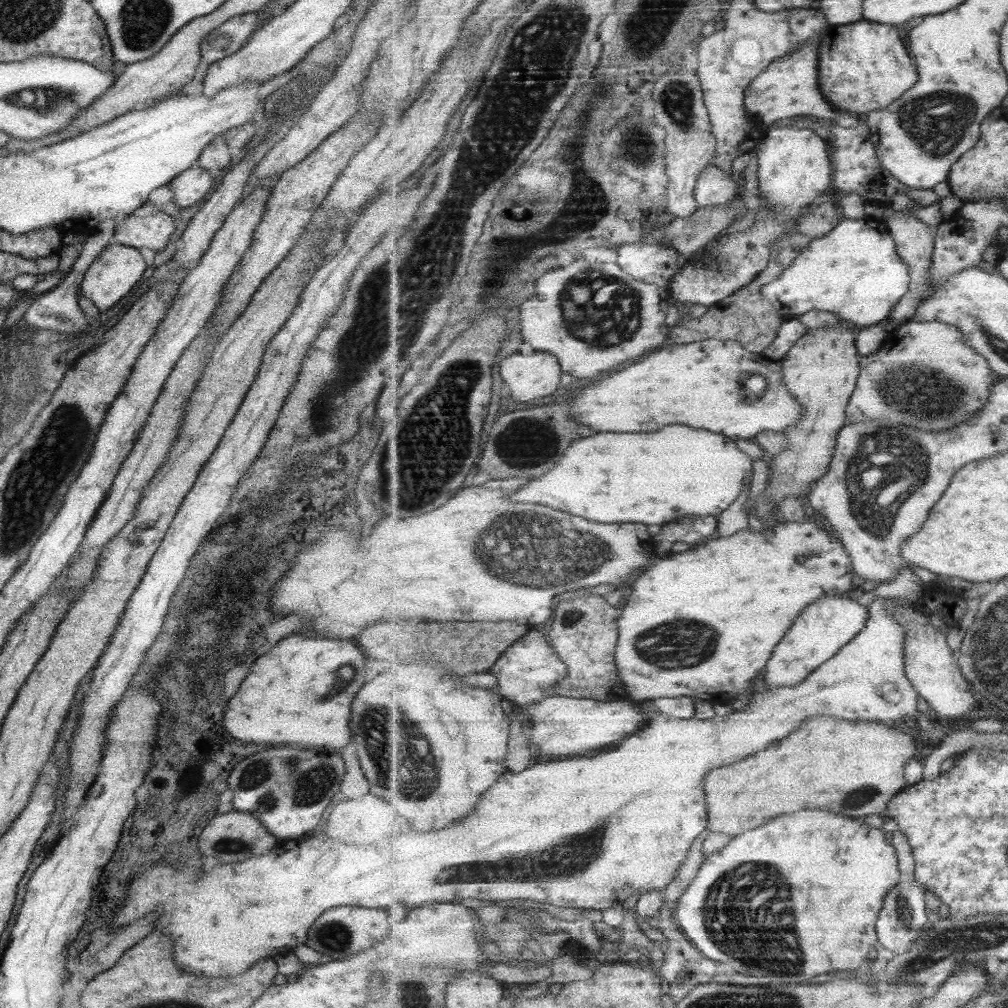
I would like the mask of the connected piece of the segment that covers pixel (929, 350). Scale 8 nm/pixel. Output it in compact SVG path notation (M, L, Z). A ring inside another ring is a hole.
M915 318L890 331L883 346L869 356L862 356L860 365L862 370L857 388L847 408L847 425L883 418L907 426L917 426L929 432L941 432L945 428L965 423L979 413L989 403L987 398L991 397L993 385L998 380L989 361L966 341L964 334L955 325L937 321L923 322ZM955 388L961 394L957 402Z

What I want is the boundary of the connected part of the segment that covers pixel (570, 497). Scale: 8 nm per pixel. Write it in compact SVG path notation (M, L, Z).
M673 424L673 426L667 426L667 428L663 428L659 432L653 432L653 434L645 434L645 432L596 432L595 436L574 440L567 449L565 456L560 458L559 463L553 469L549 468L549 472L541 476L531 477L530 482L522 486L517 492L510 494L510 497L515 502L547 504L551 508L571 512L575 516L583 516L583 518L589 518L589 520L600 523L639 523L665 526L684 516L718 517L733 504L733 500L737 500L737 496L741 496L741 492L745 490L745 487L751 484L751 480L753 480L753 462L745 452L741 452L737 448L735 440L718 432L695 430L695 428L689 428L689 426Z

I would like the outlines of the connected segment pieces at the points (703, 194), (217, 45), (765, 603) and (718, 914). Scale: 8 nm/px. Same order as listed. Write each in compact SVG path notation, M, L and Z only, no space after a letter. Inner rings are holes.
M716 164L700 174L695 189L695 200L700 207L727 204L735 200L737 184L731 175Z
M256 12L228 18L200 42L200 59L211 64L235 54L255 31L256 22Z
M806 516L803 522L779 522L777 526L771 526L769 532L753 532L743 530L729 538L707 539L701 543L703 546L695 550L687 550L683 554L672 554L665 558L656 558L650 566L645 568L636 578L633 584L633 591L624 605L622 615L619 617L618 625L620 630L619 642L616 648L616 664L618 665L619 676L626 685L626 691L630 698L636 701L649 701L663 697L691 697L695 700L701 699L713 704L728 704L743 693L751 691L751 682L759 676L759 672L766 671L766 664L773 656L773 650L783 640L783 636L793 626L795 618L813 602L817 602L823 596L849 596L849 592L855 590L853 584L854 564L849 556L842 540L831 530L821 530L815 522L815 518Z
M801 810L801 812L795 812L795 814L777 816L777 818L769 820L765 826L759 826L751 832L745 832L745 834L737 836L727 846L727 850L717 852L707 860L711 864L701 866L701 870L697 874L697 880L687 888L689 892L685 891L675 908L675 916L683 934L711 960L731 964L741 974L773 976L775 980L783 980L787 984L793 984L793 982L801 984L801 982L805 982L813 976L829 974L829 972L835 972L835 970L855 970L855 968L859 968L863 964L863 960L867 960L867 956L871 954L871 948L873 948L871 944L877 944L875 924L877 924L879 912L883 908L883 900L902 881L897 849L892 843L887 842L883 829L871 828L868 825L863 826L855 818L839 816L839 814L825 812L825 810Z

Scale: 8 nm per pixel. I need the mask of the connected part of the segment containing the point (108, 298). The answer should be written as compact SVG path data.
M109 243L90 263L83 273L79 294L91 300L99 312L105 312L109 307L122 298L127 291L139 280L145 270L143 256L136 248Z

